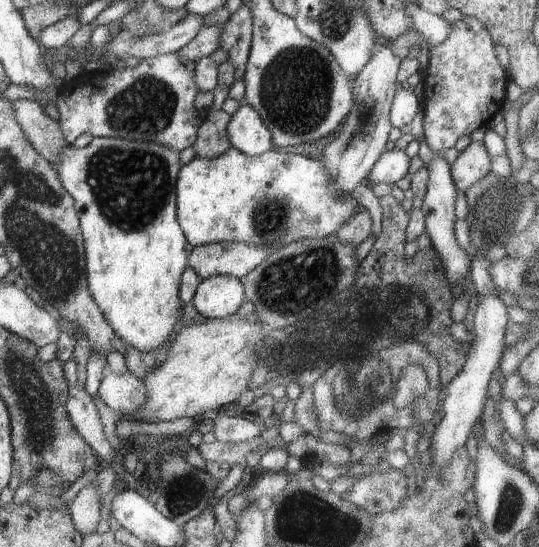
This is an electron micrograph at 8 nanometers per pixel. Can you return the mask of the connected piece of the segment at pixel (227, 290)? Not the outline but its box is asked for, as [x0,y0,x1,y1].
[193,275,245,319]

